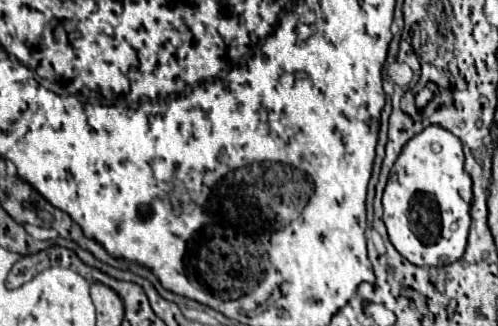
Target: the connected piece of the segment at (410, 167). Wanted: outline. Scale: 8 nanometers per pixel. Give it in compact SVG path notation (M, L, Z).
M429 125L403 145L383 193L383 223L393 247L419 267L449 265L463 257L471 215L471 177L463 169L461 141L439 125Z

